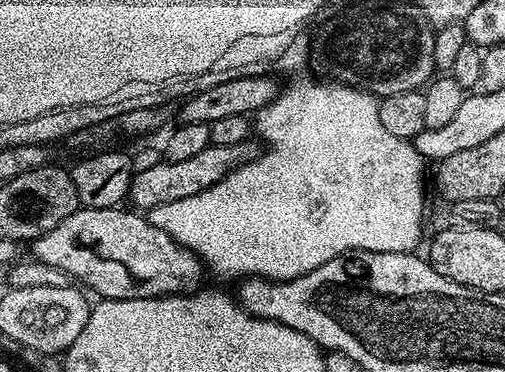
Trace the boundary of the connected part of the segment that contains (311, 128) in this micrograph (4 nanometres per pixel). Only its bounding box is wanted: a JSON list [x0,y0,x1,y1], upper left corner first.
[147,81,425,282]

